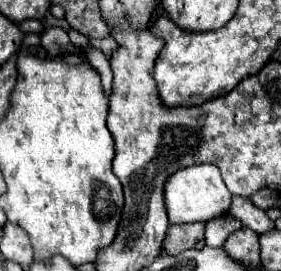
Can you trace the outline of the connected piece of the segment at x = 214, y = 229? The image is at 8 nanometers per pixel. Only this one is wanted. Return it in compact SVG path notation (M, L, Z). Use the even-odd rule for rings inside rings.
M213 218L207 224L207 232L205 232L205 244L213 248L223 247L223 242L229 238L231 232L235 232L239 226L243 226L239 220L231 220L227 218Z

